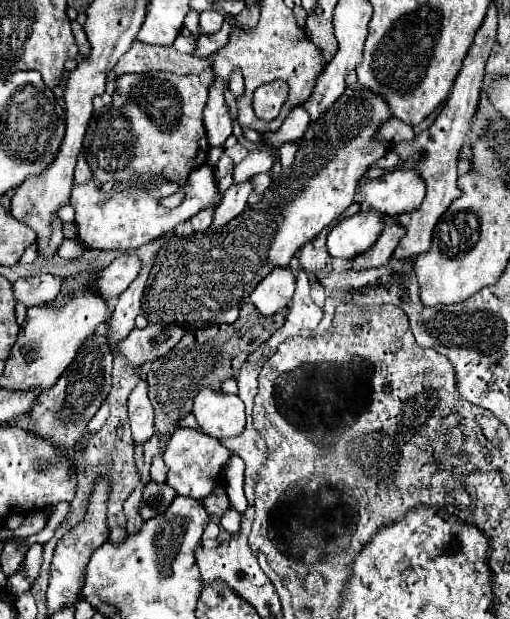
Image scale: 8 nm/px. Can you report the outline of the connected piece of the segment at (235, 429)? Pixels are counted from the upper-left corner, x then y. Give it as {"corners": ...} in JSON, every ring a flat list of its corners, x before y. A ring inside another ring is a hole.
{"corners":[[205,387,197,393,193,415,203,433,223,439,233,437,243,431,245,425,245,405,237,395,215,391]]}

